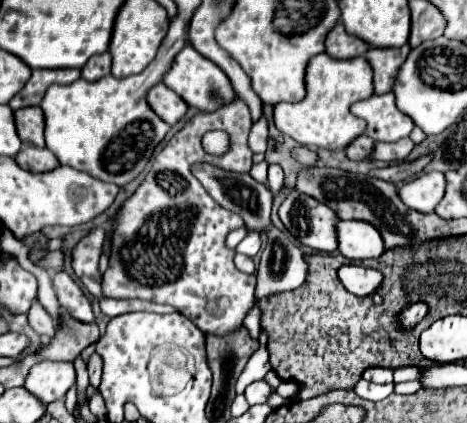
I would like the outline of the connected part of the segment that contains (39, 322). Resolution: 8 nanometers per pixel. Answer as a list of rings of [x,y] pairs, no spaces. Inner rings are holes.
[[[35,299],[33,301],[33,305],[31,305],[31,309],[27,311],[27,321],[29,321],[29,327],[35,331],[35,333],[39,333],[39,335],[53,335],[53,331],[55,331],[55,325],[53,325],[53,319],[51,319],[51,315],[43,309],[43,305],[39,303],[39,299]]]

